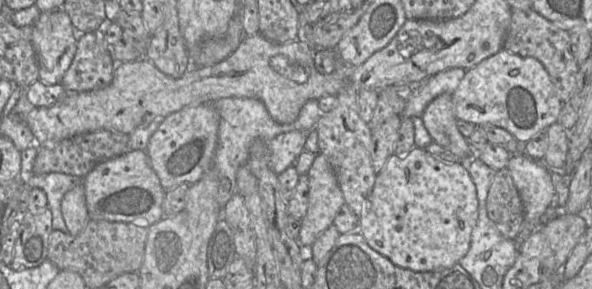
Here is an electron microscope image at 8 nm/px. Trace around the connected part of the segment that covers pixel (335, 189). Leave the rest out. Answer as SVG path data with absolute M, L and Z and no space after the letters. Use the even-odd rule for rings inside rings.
M317 154L308 173L309 203L305 217L300 221L298 242L301 249L310 248L330 226L345 205L341 189L325 158Z

